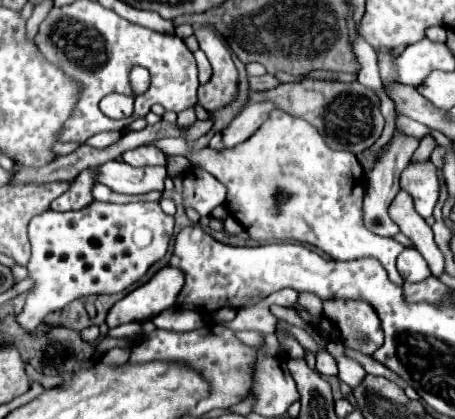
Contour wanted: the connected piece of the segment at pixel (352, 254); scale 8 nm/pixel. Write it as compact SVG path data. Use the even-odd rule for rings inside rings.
M272 111L272 115L262 123L262 127L250 139L222 153L216 153L210 147L190 149L186 145L186 139L180 139L180 137L166 137L166 139L158 139L148 145L154 145L166 155L182 155L194 167L202 167L204 171L214 175L220 183L224 183L228 187L226 201L228 201L230 213L246 229L252 241L272 241L272 239L292 241L294 239L298 243L310 243L326 251L336 261L376 257L388 271L388 279L394 285L402 285L402 277L396 269L396 257L402 253L404 245L400 245L394 239L372 233L362 221L364 217L362 199L366 193L366 175L364 175L362 165L358 163L354 153L332 151L330 147L326 147L322 135L304 119L286 115L282 111Z

